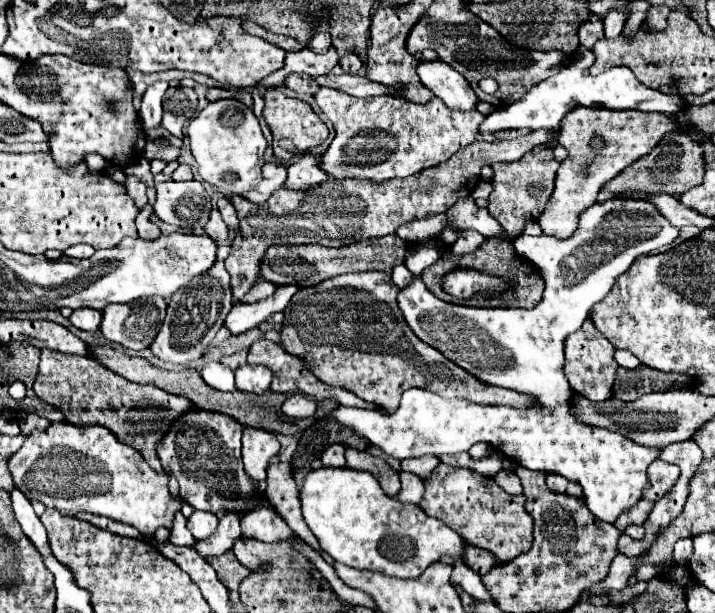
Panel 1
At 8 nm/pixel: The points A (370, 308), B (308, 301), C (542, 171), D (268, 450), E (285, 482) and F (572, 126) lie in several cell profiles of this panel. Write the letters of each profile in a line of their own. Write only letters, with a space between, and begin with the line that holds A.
A B
C
D
E
F

